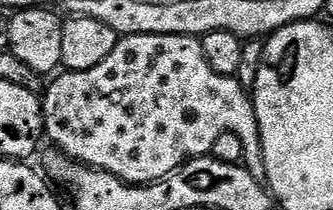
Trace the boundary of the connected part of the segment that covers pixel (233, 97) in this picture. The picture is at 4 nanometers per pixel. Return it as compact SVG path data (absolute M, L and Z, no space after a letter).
M179 34L122 36L115 50L111 50L99 66L78 72L65 70L57 78L43 92L44 135L56 151L88 168L103 170L125 184L155 184L168 178L189 160L210 155L219 134L234 132L239 134L239 142L245 147L243 167L256 181L267 182L263 142L250 93L236 76L224 76L213 69L211 62L207 62L207 54L203 54L198 37Z

